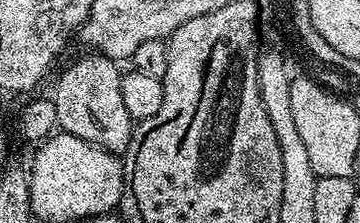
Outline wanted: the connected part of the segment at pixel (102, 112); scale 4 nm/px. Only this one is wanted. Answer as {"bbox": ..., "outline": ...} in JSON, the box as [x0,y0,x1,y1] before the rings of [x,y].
{"bbox":[52,53,132,153],"outline":[[[86,53],[83,59],[78,59],[75,63],[70,63],[58,75],[58,80],[54,83],[52,98],[56,105],[56,121],[58,127],[65,134],[72,137],[80,137],[80,141],[88,141],[105,151],[115,153],[125,152],[130,145],[130,132],[132,130],[132,120],[128,109],[124,109],[124,93],[120,93],[123,72],[118,71],[119,64],[106,55],[97,53]]]}

